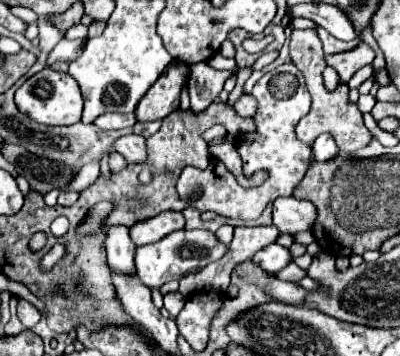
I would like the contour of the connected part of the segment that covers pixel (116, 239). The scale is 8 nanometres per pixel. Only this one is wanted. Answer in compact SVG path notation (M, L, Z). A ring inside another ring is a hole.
M110 225L104 231L104 247L108 253L108 263L114 271L122 275L134 273L134 249L136 245L128 237L128 227Z

